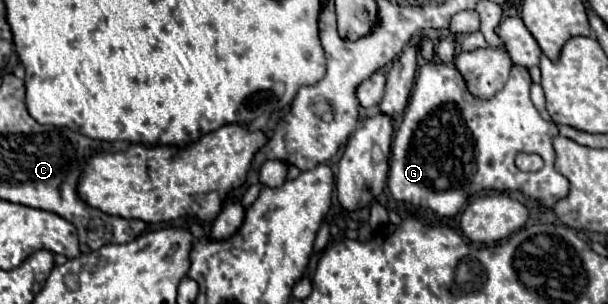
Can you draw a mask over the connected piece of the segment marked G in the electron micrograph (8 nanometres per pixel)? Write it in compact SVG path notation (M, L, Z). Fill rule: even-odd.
M425 63L417 73L409 105L405 109L403 121L391 145L387 185L391 189L393 199L419 207L429 207L441 217L453 217L467 203L467 199L481 189L497 189L497 191L521 189L525 195L543 201L545 207L551 207L557 199L565 197L569 191L569 181L553 169L555 151L551 139L557 135L557 125L545 121L541 113L533 107L529 99L531 83L533 81L529 77L529 71L525 67L515 65L511 69L509 81L499 93L495 93L491 99L479 99L473 93L469 93L467 81L455 69L455 65ZM519 153L539 155L545 161L543 169L535 173L523 173L515 165L515 157Z

